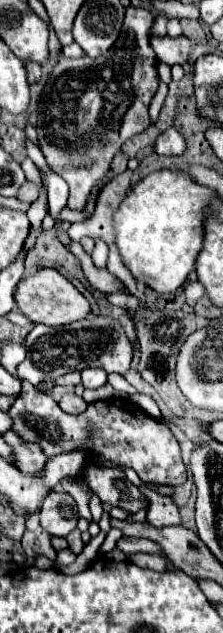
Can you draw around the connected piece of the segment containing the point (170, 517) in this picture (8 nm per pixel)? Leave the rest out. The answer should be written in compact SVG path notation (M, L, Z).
M140 485L138 488L150 503L146 519L152 525L160 525L160 527L162 525L182 525L180 509L178 509L178 505L174 503L172 497L160 495L160 493L156 493L155 490L149 489L145 485Z

